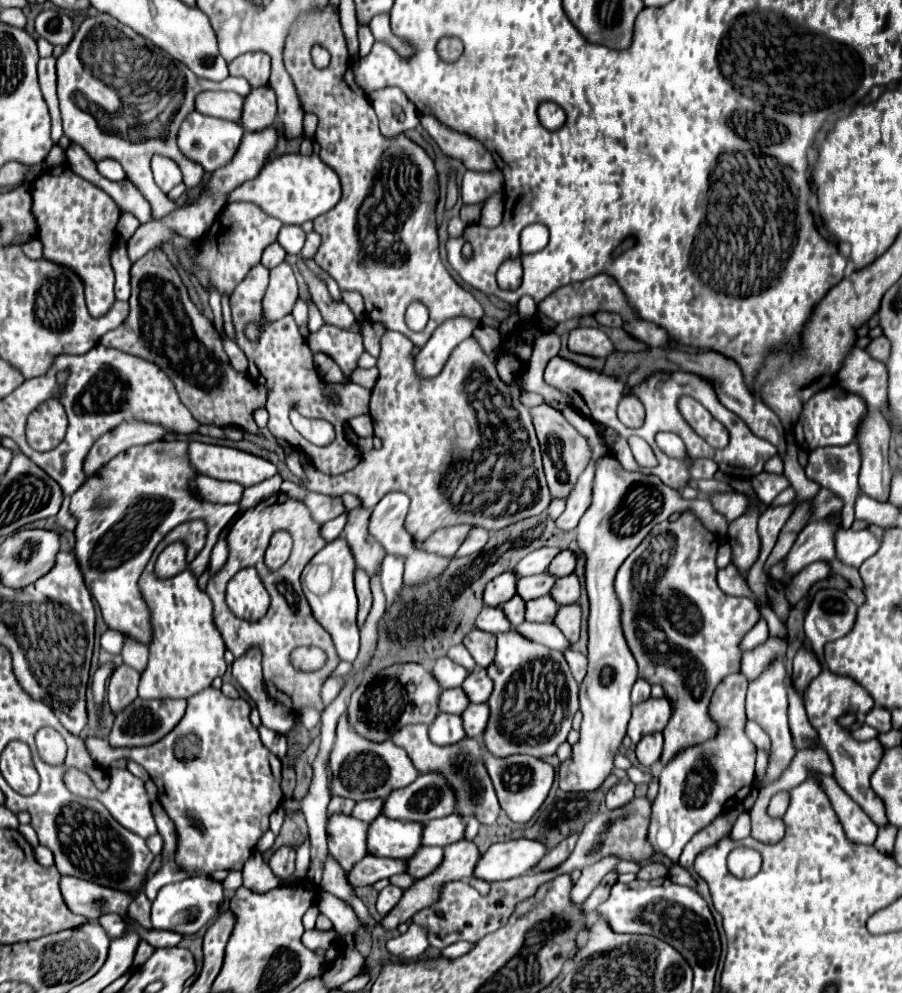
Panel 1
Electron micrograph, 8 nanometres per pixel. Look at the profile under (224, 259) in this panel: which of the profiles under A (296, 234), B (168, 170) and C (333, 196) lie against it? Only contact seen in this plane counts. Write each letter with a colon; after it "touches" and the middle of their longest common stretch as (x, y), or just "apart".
A: touches (279, 232)
B: apart
C: touches (260, 208)

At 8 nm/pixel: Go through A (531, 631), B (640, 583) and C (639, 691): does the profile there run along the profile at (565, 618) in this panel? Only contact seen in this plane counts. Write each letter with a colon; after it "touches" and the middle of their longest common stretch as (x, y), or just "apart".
A: touches (562, 632)
B: apart
C: apart

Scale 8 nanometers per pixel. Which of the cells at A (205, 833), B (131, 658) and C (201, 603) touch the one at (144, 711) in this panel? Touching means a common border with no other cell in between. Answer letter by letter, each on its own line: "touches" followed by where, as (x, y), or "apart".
A: touches (152, 743)
B: apart
C: touches (162, 698)

